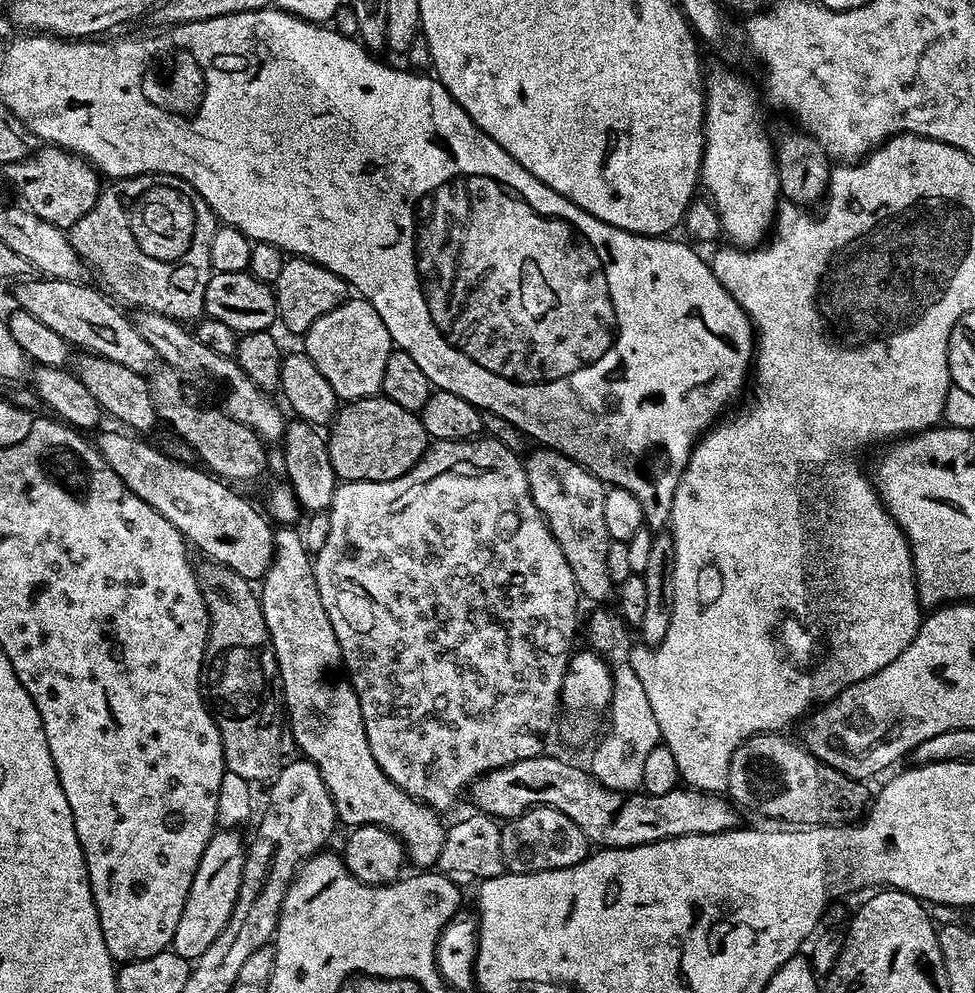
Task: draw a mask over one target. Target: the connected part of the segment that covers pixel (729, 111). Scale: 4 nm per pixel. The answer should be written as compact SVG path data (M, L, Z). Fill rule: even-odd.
M716 72L706 80L704 97L704 157L700 167L700 184L708 193L707 199L714 206L725 237L733 240L740 250L752 250L765 243L776 218L776 206L781 199L780 179L776 169L773 141L756 121L756 100L752 88L732 72Z

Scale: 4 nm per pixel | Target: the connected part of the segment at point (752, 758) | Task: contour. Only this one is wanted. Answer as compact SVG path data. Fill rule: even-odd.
M761 732L744 740L734 750L728 767L727 795L737 809L757 812L760 816L769 816L772 820L785 820L792 826L839 826L859 821L870 807L869 785L853 776L826 766L815 754L809 752L803 743L787 740L780 732Z

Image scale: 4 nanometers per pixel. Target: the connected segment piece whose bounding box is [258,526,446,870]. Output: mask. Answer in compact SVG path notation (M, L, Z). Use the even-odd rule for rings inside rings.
M277 527L272 533L272 550L272 564L268 573L262 577L258 595L260 609L266 618L272 652L276 655L276 665L280 671L286 728L290 733L291 743L293 740L300 747L299 755L303 759L318 766L322 782L326 782L326 790L330 790L330 798L334 802L341 825L380 824L402 841L407 859L411 863L413 860L417 869L431 869L442 854L446 824L440 821L443 820L441 813L435 808L426 807L421 800L415 800L410 794L406 794L406 790L390 782L378 762L374 762L374 754L366 738L366 726L362 722L362 710L358 706L358 694L342 671L338 638L334 634L334 626L330 626L330 614L326 614L326 606L322 606L322 594L318 594L316 585L314 560L304 549L304 537L295 527Z

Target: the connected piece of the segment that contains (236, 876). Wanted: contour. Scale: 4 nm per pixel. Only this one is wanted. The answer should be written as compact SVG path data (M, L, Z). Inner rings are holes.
M218 830L210 838L206 850L202 850L202 862L198 862L194 882L190 882L190 894L186 894L186 906L182 906L182 918L178 918L178 930L174 930L170 945L171 951L189 962L206 954L206 946L210 946L210 942L222 934L226 922L230 922L230 910L234 910L244 869L246 840L240 834L236 830Z

